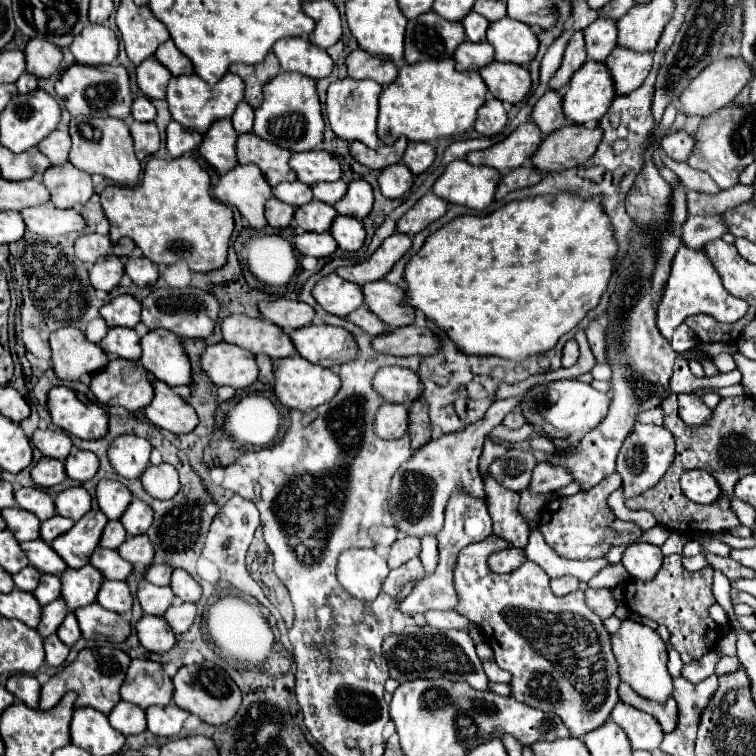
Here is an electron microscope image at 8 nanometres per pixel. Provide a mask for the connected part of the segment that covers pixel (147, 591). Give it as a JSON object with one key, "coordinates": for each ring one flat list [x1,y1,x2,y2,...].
{"coordinates":[[147,580,139,582,139,592,137,598,141,602,141,608,145,610,145,614,153,614,153,616,163,616,167,612,167,608,173,604,175,594,169,586,155,586]]}

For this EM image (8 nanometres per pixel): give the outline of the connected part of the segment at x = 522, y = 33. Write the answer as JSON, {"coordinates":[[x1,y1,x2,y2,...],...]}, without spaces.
{"coordinates":[[509,16,489,26,487,40,493,44,495,58,499,62,513,62,519,66,529,66,539,46,533,28]]}

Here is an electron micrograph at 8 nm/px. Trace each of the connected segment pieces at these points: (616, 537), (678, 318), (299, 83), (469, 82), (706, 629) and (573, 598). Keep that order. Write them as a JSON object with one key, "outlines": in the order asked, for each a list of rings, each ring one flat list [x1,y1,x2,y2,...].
{"outlines":[[[617,472,609,474,607,478,601,480,601,484,593,486,591,490,581,490,577,492,575,496,567,496,567,498,555,498,551,502,545,504,545,508,541,510,541,518,539,520,539,530,543,532,545,536,545,542,563,558,571,558,571,560,589,560,589,558,599,558,599,556,605,556,613,546,617,544,629,544,629,542,635,542,643,532,641,528,635,524,635,522,623,522,619,520,611,508,607,506,607,496,617,488,621,486,621,476,617,476]],[[681,246,673,258,671,264,671,276,665,284,665,292,661,296,659,308,657,308,657,328,659,332,669,340,673,330,683,324,683,320,687,316,695,316,695,314,709,314,719,322,737,322,739,318,745,316,745,312,749,310,749,304,745,300,739,300,735,296,731,296,721,282,721,276,717,274,717,268,713,266,711,258,707,256,707,252,701,250,693,250,689,246]],[[279,72,263,88,263,104,255,110,253,132,281,148,291,152,313,150,323,142,323,114,319,96,315,90,315,80,301,76,297,72]],[[427,60,421,64,405,64,399,68,399,76,393,84,383,88,379,98,379,122,377,134,383,144,393,144,397,138,405,136,413,142,431,142,441,136,453,136,457,130,467,130,475,124,477,110,487,100,487,84,479,76,479,72,457,72,455,60]],[[673,554,663,560,663,566,653,580,629,580,625,586,625,600,629,602,629,608,633,612,655,620,671,632,669,644,681,654,681,660,687,664,693,658,701,658,703,654,711,652,721,638,721,628,709,616,709,606,715,602,711,586,713,568,687,572,681,564,681,556]],[[489,536,487,540,469,544,461,550,455,566,455,590,459,594,457,612,485,630,483,636,495,652,495,662,513,674,513,698,557,714,571,730,571,736,579,738,601,726,619,702,619,674,617,660,611,652,611,634,603,626,603,620,585,604,581,590,561,598,555,596,549,588,547,572,543,572,535,562,525,560,523,566,511,574,493,574,487,566,487,556,499,548,507,548,507,542]]]}

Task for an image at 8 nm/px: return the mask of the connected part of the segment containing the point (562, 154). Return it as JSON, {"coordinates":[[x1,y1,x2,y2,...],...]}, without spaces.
{"coordinates":[[567,124,557,132,545,136,541,148,533,154,533,166,541,172,561,172,581,166,589,160,603,138,601,126,587,128,583,124]]}

